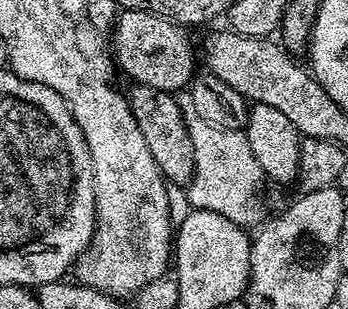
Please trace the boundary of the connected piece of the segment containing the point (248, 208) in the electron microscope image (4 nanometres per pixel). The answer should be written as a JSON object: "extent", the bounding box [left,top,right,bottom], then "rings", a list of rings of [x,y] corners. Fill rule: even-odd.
{"extent":[167,92,264,227],"rings":[[[179,92],[177,99],[182,118],[186,120],[188,135],[194,140],[194,177],[188,186],[192,204],[186,198],[187,190],[183,186],[167,184],[170,220],[182,222],[193,206],[194,209],[226,216],[241,227],[257,226],[263,220],[262,209],[258,206],[258,188],[264,182],[264,174],[260,163],[256,163],[256,155],[252,155],[252,147],[248,147],[245,132],[241,129],[220,129],[217,125],[199,121],[189,92]]]}

